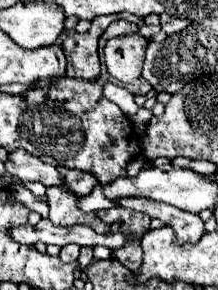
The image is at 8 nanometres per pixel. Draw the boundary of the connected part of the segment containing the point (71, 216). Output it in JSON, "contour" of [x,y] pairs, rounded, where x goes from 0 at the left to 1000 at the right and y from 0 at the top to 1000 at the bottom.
{"contour":[[[261,641],[216,648],[216,703],[225,703],[225,759],[252,779],[390,772],[390,779],[417,779],[454,807],[472,807],[472,800],[500,793],[500,779],[472,759],[454,759],[427,731],[417,738],[362,731],[353,710],[344,710],[344,676],[289,662]]]}

